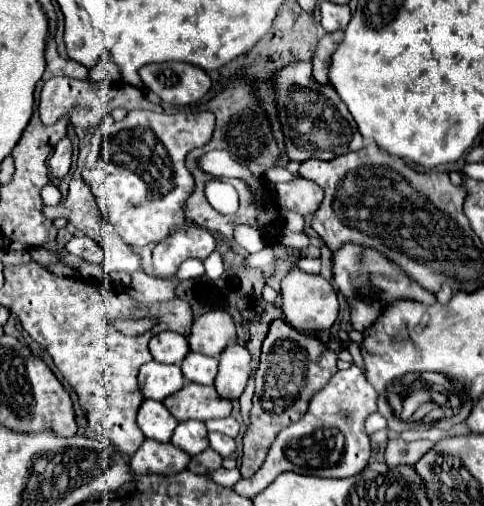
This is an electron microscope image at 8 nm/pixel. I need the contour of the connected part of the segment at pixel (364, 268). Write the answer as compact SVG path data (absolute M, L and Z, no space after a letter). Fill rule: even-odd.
M346 243L340 251L332 251L332 279L338 285L340 293L346 297L352 313L352 329L364 333L366 327L372 327L376 319L382 315L388 303L400 299L412 299L424 305L436 303L436 295L424 291L414 279L408 279L400 267L392 267L386 255L380 255L374 247L360 247L356 243Z

